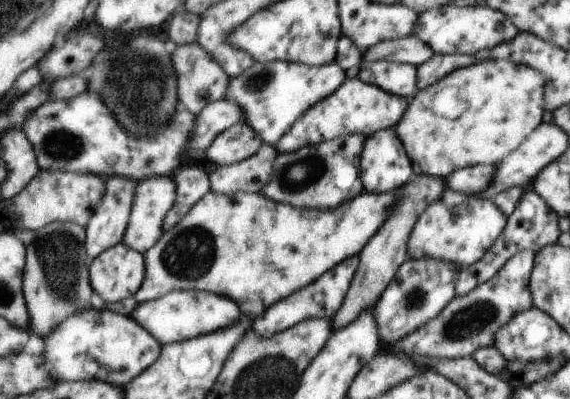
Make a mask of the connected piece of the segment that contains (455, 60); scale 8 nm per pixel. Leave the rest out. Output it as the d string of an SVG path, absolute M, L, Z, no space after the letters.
M451 53L450 55L435 54L425 64L417 67L417 88L427 88L429 85L437 82L437 80L441 80L445 74L453 73L454 70L471 65L471 62L473 62L473 58L469 60L469 56L463 56L463 53Z

